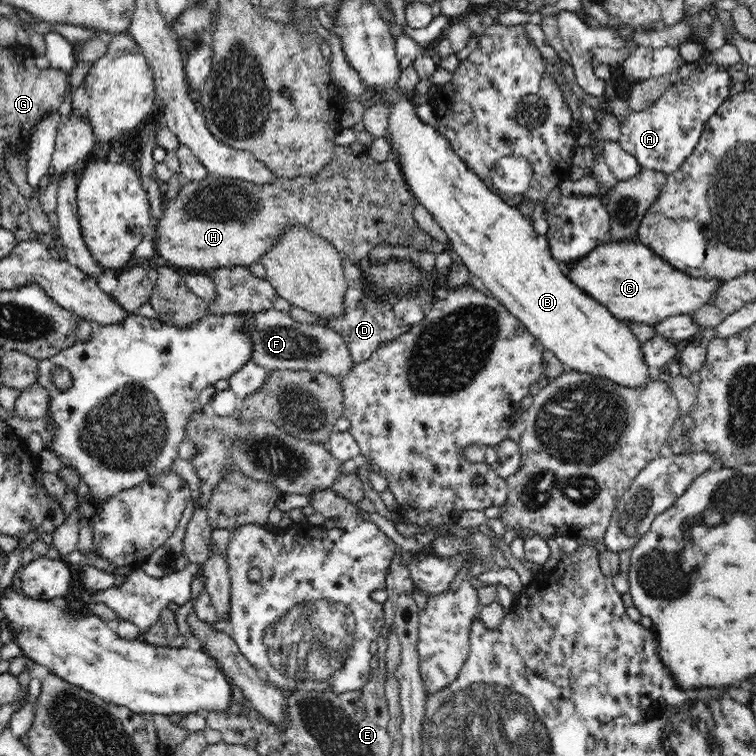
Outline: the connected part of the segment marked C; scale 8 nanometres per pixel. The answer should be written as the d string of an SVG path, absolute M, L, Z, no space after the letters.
M608 240L584 257L578 264L565 269L576 286L603 303L616 318L625 322L642 322L655 326L668 317L691 315L710 304L714 294L722 288L720 277L690 276L672 267L660 258L651 247L637 240Z

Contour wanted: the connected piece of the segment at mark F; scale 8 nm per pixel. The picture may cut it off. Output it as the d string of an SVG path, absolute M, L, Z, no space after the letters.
M276 309L255 313L246 311L246 313L252 315L252 321L256 324L256 328L253 329L251 333L255 352L255 354L252 354L252 356L254 356L252 360L256 364L262 366L262 368L267 368L267 370L270 371L276 369L306 370L310 372L322 371L322 373L328 373L332 375L332 377L342 380L355 365L355 362L352 362L350 358L346 343L342 340L342 337L324 323L318 325L304 325L290 318L288 313Z

